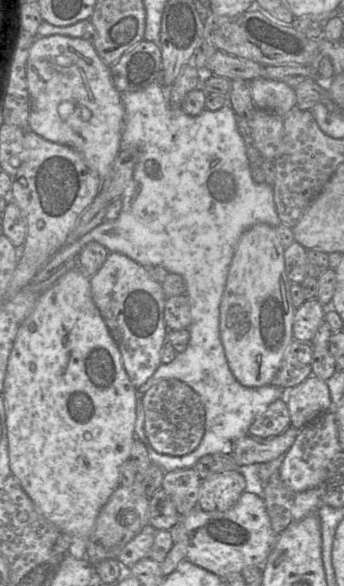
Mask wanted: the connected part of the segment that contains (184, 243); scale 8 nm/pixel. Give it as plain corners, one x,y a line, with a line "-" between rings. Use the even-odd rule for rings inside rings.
155,81
141,90
122,92
120,98
125,110
121,150
137,149
139,152
132,180
120,198
122,200
120,214
116,220
104,221
75,242
64,245
39,270
30,285
37,293
46,291
61,276
78,267
80,252
92,241
103,245
109,253
121,253
144,267
161,266
168,272
183,277
192,318
188,346
184,352
177,353
172,362
161,363
153,376
137,388
136,401
135,438
145,444
151,463
168,473
193,468
200,458
208,454
231,454
235,441
249,434
249,427
255,417
274,401
285,399
287,396
288,390
273,385
258,388
242,386
229,368
220,336
220,303
239,238
255,224
264,223
277,228
282,222
276,211
273,187
266,182
255,183
252,179
244,140
239,133
236,113
229,100
217,111
205,109
197,116
190,116
182,108
172,107
163,92
163,85
-
165,379
178,379
186,383
199,395
205,409
203,438
193,452
184,456
157,453
150,445
144,431
143,395
153,385

